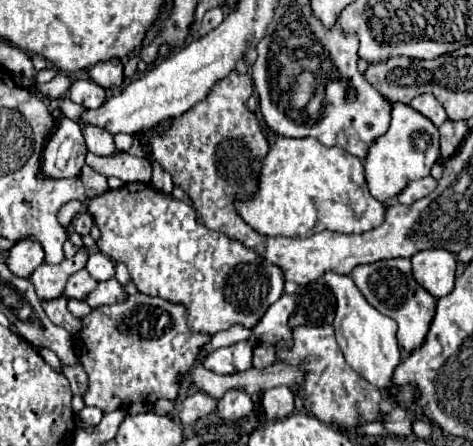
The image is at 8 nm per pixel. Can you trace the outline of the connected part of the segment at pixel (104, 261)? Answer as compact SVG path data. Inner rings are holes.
M90 252L88 262L86 262L86 270L88 270L98 282L108 280L108 278L114 276L114 264L112 264L112 260L110 260L108 256L100 254L100 252Z

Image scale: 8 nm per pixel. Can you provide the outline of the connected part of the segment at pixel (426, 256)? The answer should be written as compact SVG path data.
M422 250L412 258L412 272L416 282L426 288L434 298L448 296L454 290L456 258L448 250Z

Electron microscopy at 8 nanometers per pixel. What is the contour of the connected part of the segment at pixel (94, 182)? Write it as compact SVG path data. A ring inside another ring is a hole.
M84 166L80 178L82 178L82 184L84 184L84 190L86 190L86 196L88 196L88 198L100 196L102 192L108 190L106 176L100 174L100 172L96 172L92 166Z

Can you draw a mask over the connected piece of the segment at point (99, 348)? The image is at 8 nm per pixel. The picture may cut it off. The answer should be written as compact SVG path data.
M142 292L128 296L128 300L122 304L94 308L94 312L84 316L82 322L84 330L76 334L76 342L80 346L80 362L88 374L84 404L98 406L102 412L114 412L118 406L128 406L132 402L154 404L160 398L176 398L180 390L176 376L194 366L194 358L198 358L200 348L212 338L212 334L192 334L192 330L188 330L184 306L146 296Z

